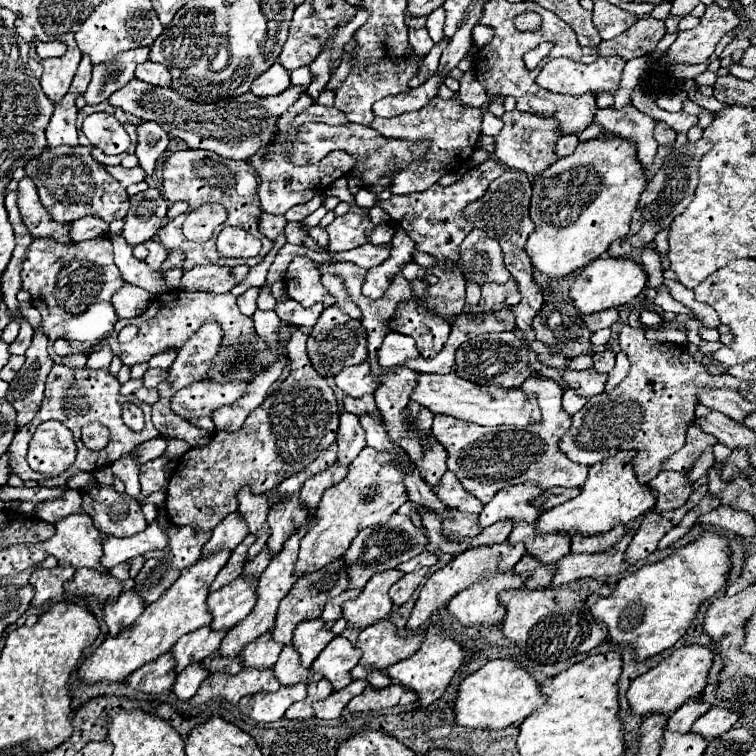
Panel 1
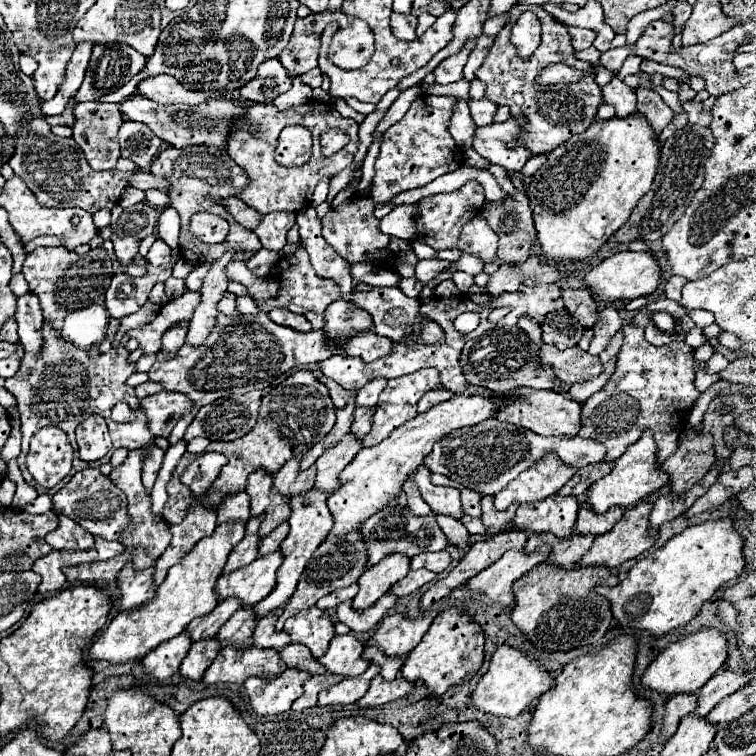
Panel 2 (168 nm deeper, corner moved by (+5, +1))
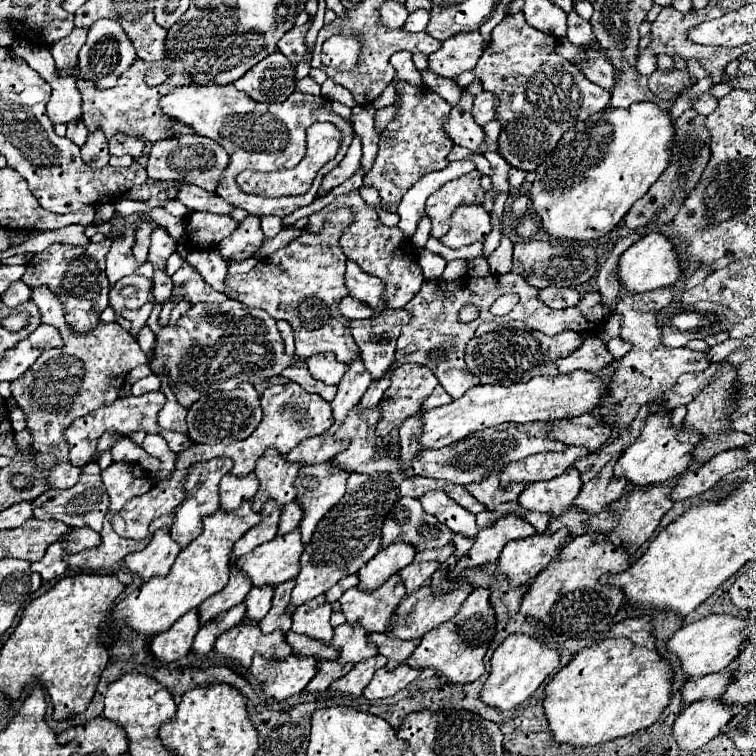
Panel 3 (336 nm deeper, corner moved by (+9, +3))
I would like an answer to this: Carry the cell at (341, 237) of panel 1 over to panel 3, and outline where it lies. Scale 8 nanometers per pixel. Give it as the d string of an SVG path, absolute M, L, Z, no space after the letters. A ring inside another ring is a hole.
M352 191L352 193L346 193L342 197L338 197L334 203L330 203L326 209L318 211L318 213L312 213L310 215L310 223L306 227L308 233L320 233L324 229L324 221L326 221L326 215L336 211L336 209L352 209L354 213L354 223L352 227L346 227L342 237L340 237L340 249L342 253L350 259L350 261L356 261L356 265L382 279L386 283L386 301L392 309L398 309L398 307L404 307L422 287L422 269L418 265L418 253L412 245L412 241L408 237L402 235L402 231L398 227L386 227L380 223L374 207L366 205L364 199L360 197L358 191Z

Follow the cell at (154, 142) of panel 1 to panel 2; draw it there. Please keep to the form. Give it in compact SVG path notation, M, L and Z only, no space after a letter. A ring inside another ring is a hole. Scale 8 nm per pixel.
M124 121L118 131L120 141L120 155L132 159L140 169L146 169L152 157L158 153L162 141L142 123Z

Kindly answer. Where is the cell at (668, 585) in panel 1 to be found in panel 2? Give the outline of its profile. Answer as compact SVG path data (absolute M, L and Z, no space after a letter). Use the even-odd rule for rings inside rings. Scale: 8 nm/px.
M724 517L684 529L662 549L640 559L618 585L598 585L596 591L610 599L622 627L646 629L658 637L692 621L716 589L740 577L744 565L744 539L734 529L732 517Z

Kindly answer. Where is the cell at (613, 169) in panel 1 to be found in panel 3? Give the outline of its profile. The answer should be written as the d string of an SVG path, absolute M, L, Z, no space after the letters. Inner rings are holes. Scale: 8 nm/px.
M632 103L628 109L606 107L594 113L590 119L578 123L562 135L562 141L554 147L554 153L538 165L536 179L530 187L532 207L538 213L544 231L554 239L566 241L592 241L610 233L628 209L648 191L648 187L662 175L670 159L668 149L674 137L672 119L660 111L656 103Z

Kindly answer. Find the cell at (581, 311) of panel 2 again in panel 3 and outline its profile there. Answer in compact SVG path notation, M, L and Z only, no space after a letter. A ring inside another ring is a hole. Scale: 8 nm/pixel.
M562 287L562 289L542 289L540 299L546 301L548 307L552 309L564 309L572 307L580 301L580 293L574 287Z

